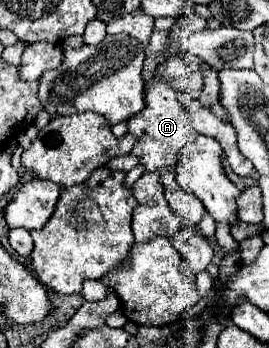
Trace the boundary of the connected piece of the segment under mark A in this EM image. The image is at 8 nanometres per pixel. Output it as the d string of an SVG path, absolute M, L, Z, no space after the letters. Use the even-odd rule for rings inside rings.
M155 73L145 97L145 109L133 115L133 119L129 121L129 133L139 137L131 153L139 157L139 165L145 167L145 173L175 165L181 147L197 139L197 131L193 131L193 127L189 125L189 117L185 115L185 109L177 103L177 93Z

